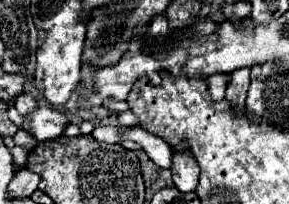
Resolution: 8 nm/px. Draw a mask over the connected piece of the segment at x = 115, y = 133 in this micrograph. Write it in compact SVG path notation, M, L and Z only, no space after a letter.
M95 126L95 128L93 128L93 132L91 132L91 136L93 136L95 140L99 140L99 142L115 144L115 142L119 142L119 140L121 140L119 130L121 130L119 126Z

